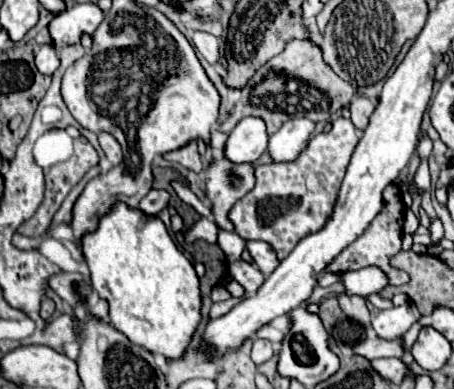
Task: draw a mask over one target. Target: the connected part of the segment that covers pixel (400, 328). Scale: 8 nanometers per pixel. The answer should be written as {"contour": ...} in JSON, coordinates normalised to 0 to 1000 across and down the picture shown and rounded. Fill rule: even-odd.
{"contour":[[[899,776],[890,787],[868,787],[859,797],[841,797],[824,823],[819,843],[833,869],[841,874],[872,874],[881,869],[916,823],[925,817],[921,792]]]}

